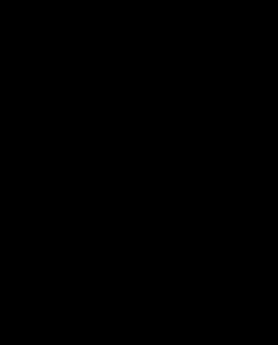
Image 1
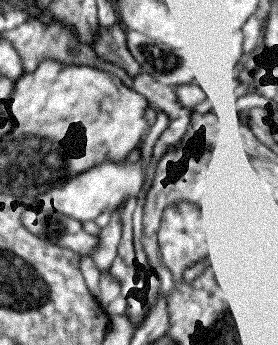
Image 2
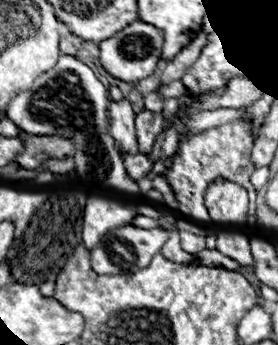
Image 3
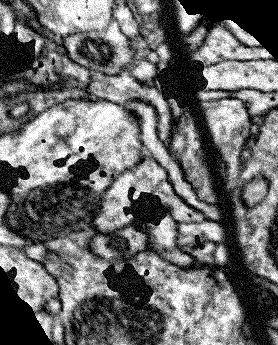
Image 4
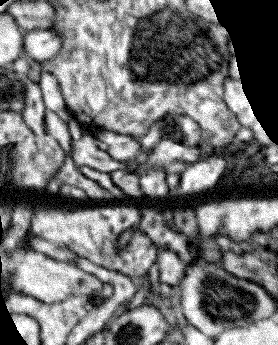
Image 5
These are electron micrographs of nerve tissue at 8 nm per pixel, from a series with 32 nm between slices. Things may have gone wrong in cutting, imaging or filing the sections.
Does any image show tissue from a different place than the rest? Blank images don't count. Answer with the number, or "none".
none

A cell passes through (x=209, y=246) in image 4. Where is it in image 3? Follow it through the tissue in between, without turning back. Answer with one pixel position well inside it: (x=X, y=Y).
(x=192, y=243)

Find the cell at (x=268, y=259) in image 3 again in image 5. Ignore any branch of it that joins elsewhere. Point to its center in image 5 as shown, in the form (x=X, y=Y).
(x=32, y=114)

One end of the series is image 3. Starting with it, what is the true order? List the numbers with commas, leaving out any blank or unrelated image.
3, 5, 2, 4

